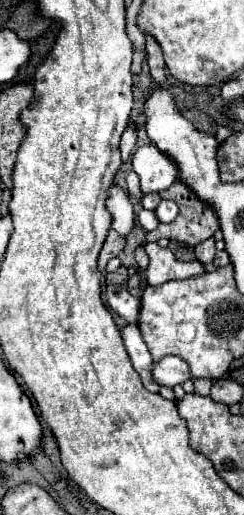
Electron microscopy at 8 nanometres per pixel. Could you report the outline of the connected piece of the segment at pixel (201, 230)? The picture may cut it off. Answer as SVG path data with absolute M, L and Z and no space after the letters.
M177 180L169 190L160 194L161 198L173 200L178 204L179 216L175 222L159 224L157 230L147 232L147 242L167 238L181 244L197 246L219 230L219 218L215 210L207 202L203 202L185 182Z

